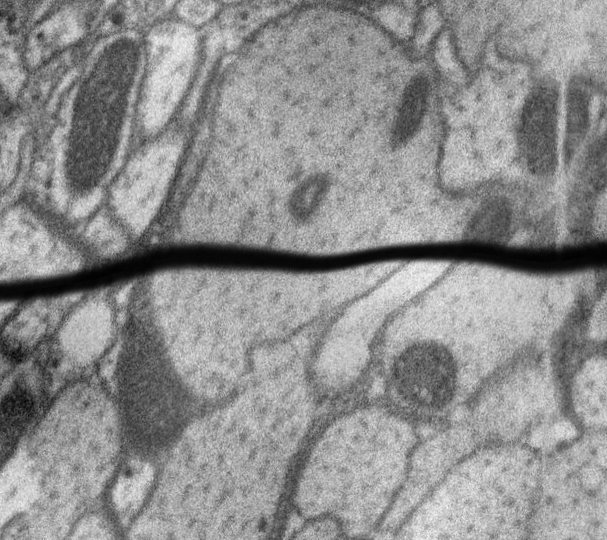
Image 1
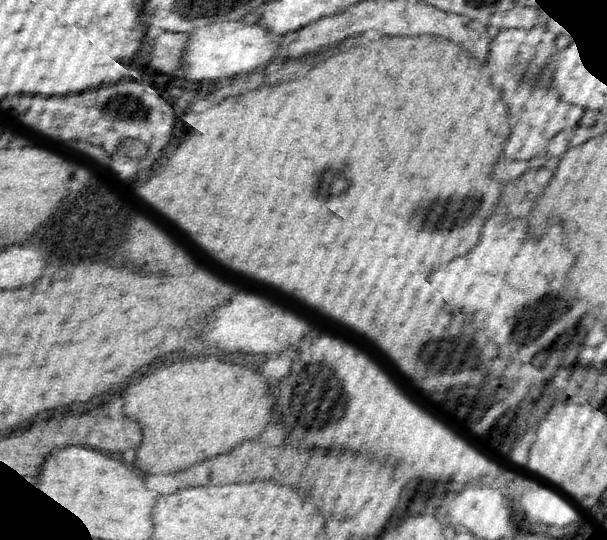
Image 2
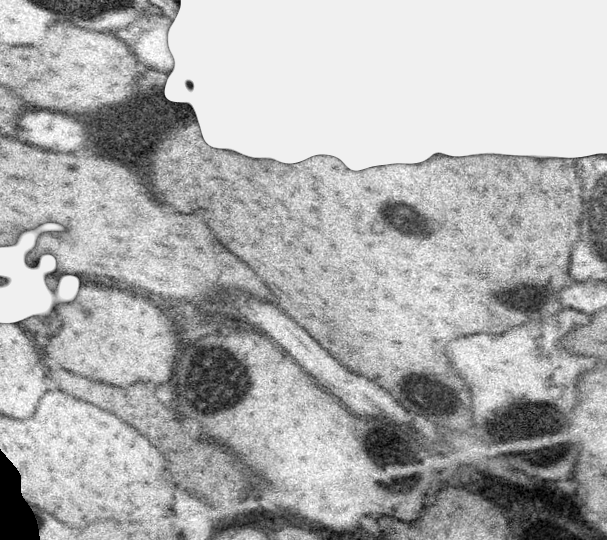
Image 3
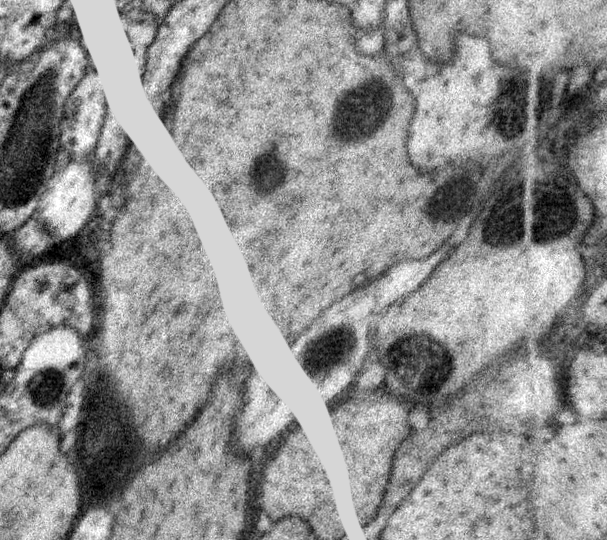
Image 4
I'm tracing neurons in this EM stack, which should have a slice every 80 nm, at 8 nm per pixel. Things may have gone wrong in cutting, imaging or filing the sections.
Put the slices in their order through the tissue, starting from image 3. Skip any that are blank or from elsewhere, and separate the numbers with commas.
3, 1, 2, 4

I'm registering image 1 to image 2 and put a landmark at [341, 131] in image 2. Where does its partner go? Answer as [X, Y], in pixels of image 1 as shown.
[270, 163]

